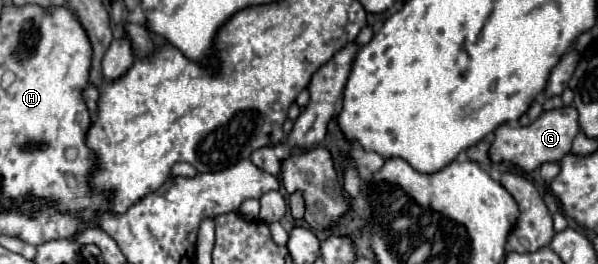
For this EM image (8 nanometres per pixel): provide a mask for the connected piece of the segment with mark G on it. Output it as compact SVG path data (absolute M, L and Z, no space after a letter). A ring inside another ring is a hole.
M575 107L545 111L537 121L533 121L527 127L515 127L515 129L509 125L497 127L491 149L489 149L489 157L493 163L507 161L507 163L515 163L523 171L533 171L541 167L543 163L561 161L571 151L571 141L577 131L579 131L579 123L577 123Z

